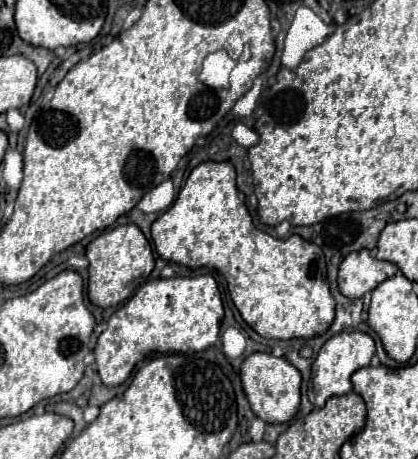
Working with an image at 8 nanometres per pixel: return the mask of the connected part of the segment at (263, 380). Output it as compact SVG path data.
M252 353L244 359L240 367L242 389L250 401L250 407L256 417L266 423L286 423L290 421L300 407L300 371L290 365L284 357L274 357L268 353Z

